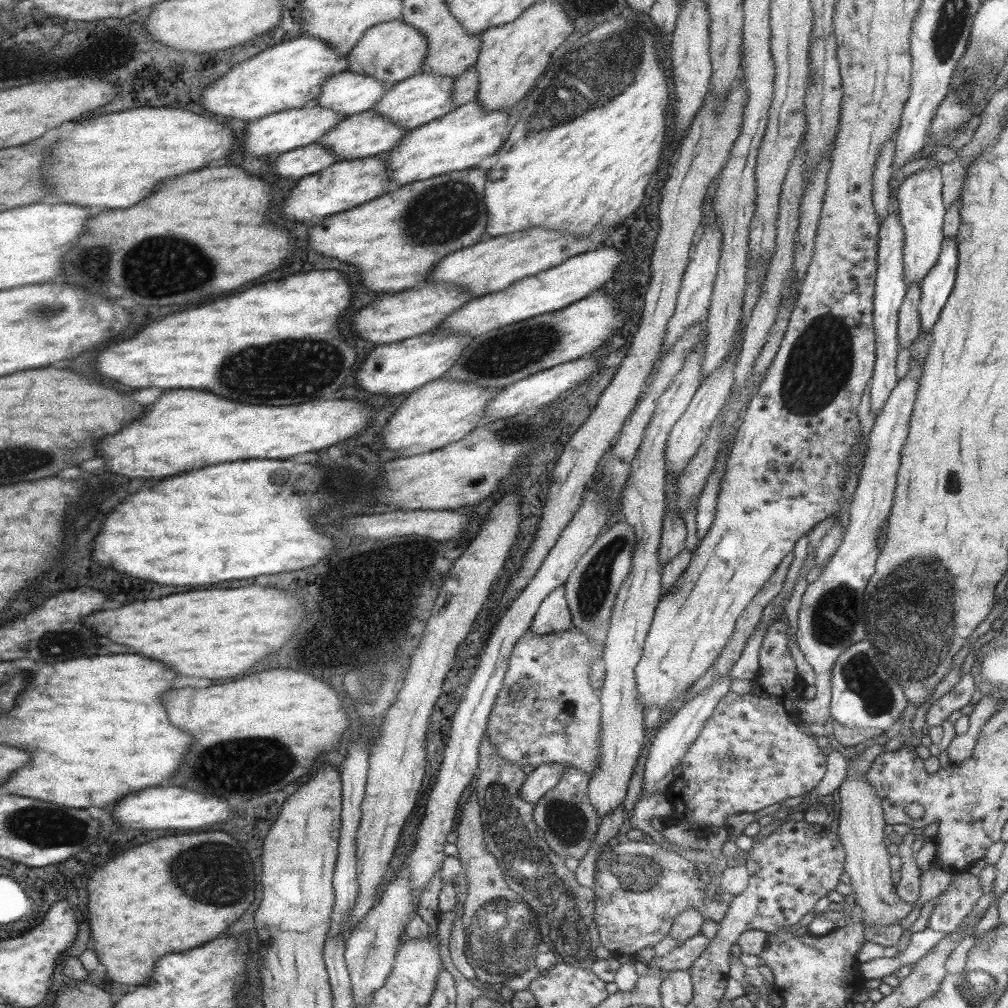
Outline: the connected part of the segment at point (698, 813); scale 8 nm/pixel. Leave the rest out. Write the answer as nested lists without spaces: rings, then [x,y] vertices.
[[[777,620],[769,625],[761,639],[758,669],[750,680],[751,690],[743,696],[732,692],[725,694],[707,717],[702,733],[682,758],[682,773],[663,792],[672,809],[670,819],[667,819],[669,824],[689,822],[691,825],[701,824],[708,830],[711,826],[725,827],[729,816],[755,813],[765,806],[809,793],[826,777],[827,754],[823,746],[819,746],[819,738],[799,730],[801,715],[798,706],[805,700],[803,694],[807,694],[807,682],[799,677],[799,666],[795,666],[795,654],[791,654],[791,642],[787,638],[791,638],[791,626],[787,626],[787,622]]]

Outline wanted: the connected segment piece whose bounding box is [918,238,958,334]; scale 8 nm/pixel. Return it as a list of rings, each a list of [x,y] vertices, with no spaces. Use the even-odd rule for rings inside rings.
[[[955,239],[942,242],[942,250],[936,265],[920,282],[918,316],[921,332],[930,332],[937,325],[943,305],[954,289],[954,278],[958,273],[958,247]]]

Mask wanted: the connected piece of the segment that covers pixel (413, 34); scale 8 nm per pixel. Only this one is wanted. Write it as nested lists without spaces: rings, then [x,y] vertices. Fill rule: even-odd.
[[[401,18],[391,22],[383,21],[370,26],[347,54],[350,61],[347,71],[371,76],[378,82],[383,82],[383,85],[391,87],[419,73],[422,70],[426,52],[426,38],[414,26],[407,25]]]

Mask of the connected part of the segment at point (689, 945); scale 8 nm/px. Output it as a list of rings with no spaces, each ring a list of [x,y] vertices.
[[[699,933],[673,947],[663,957],[653,957],[652,962],[647,965],[668,971],[688,970],[693,961],[705,950],[707,944],[707,937]]]

